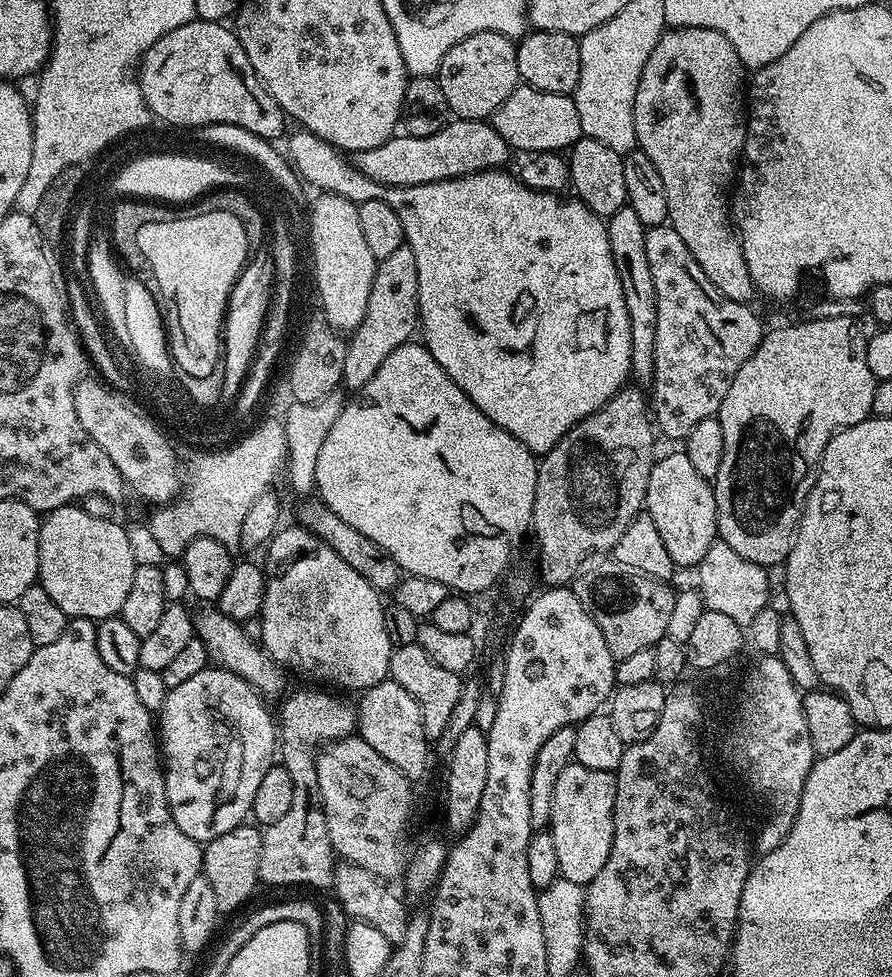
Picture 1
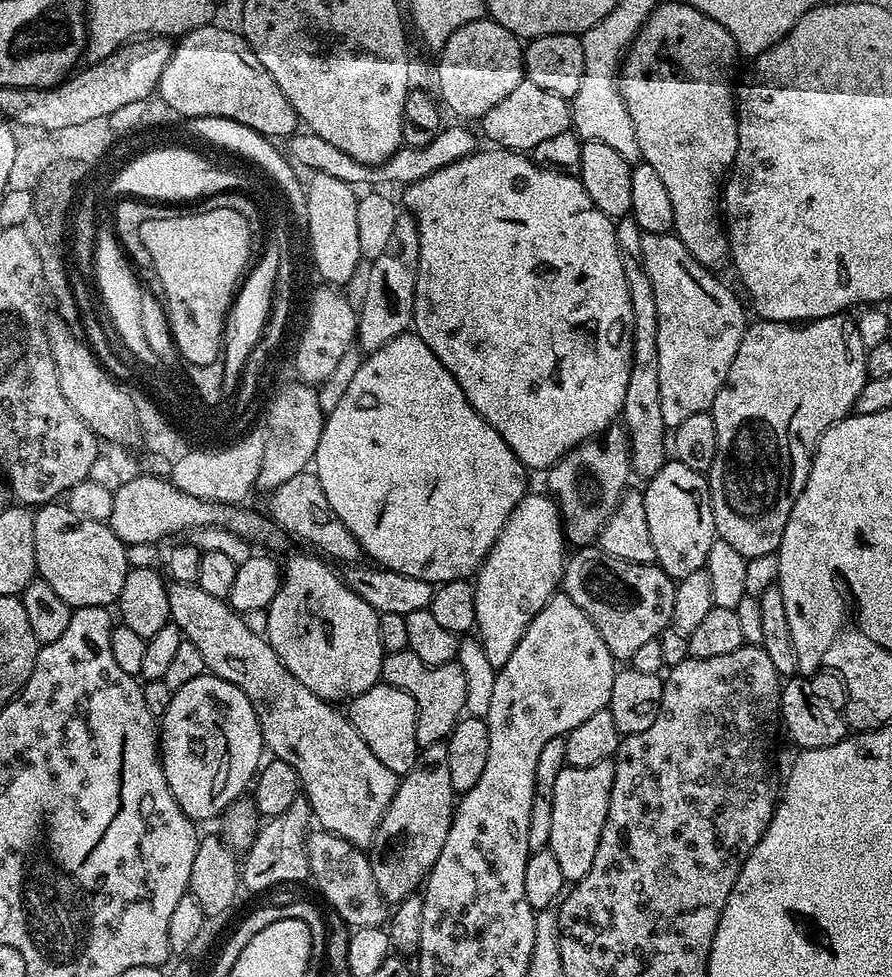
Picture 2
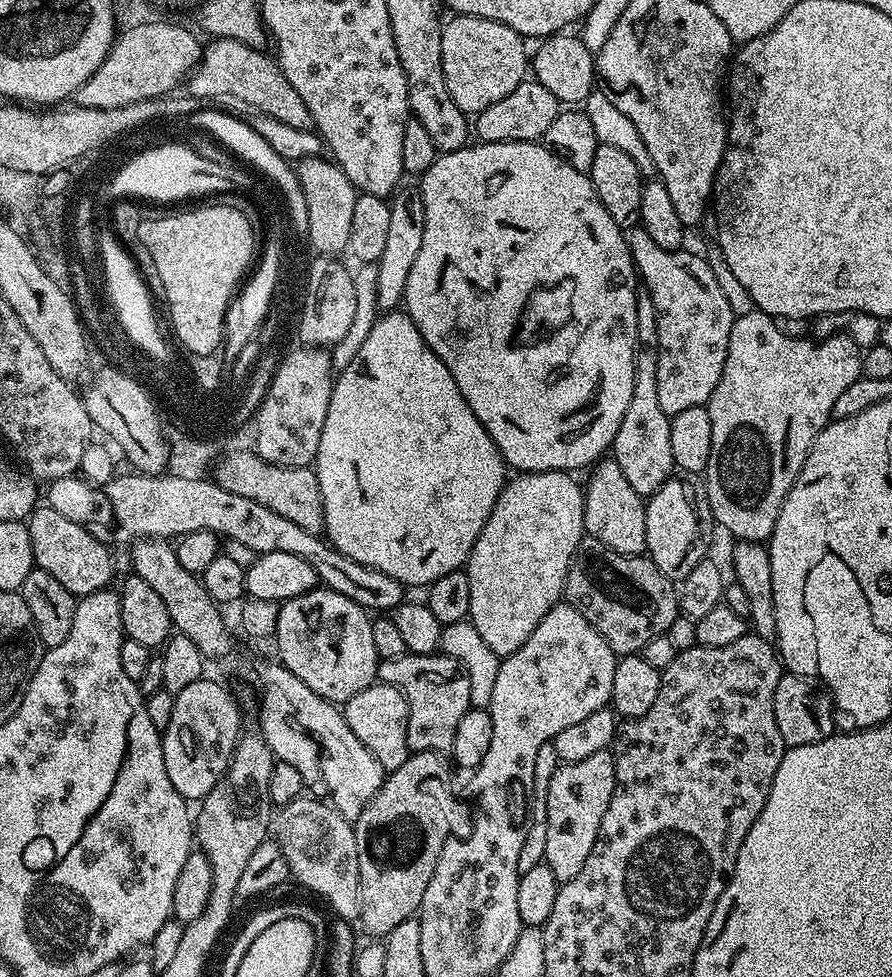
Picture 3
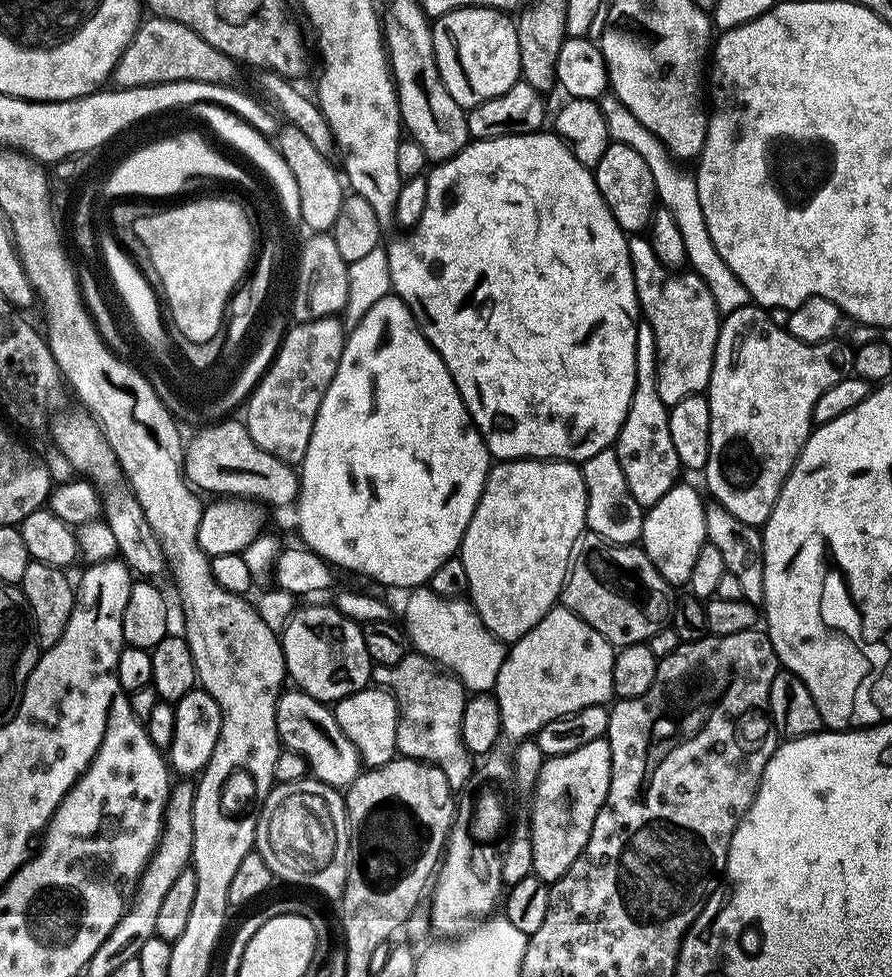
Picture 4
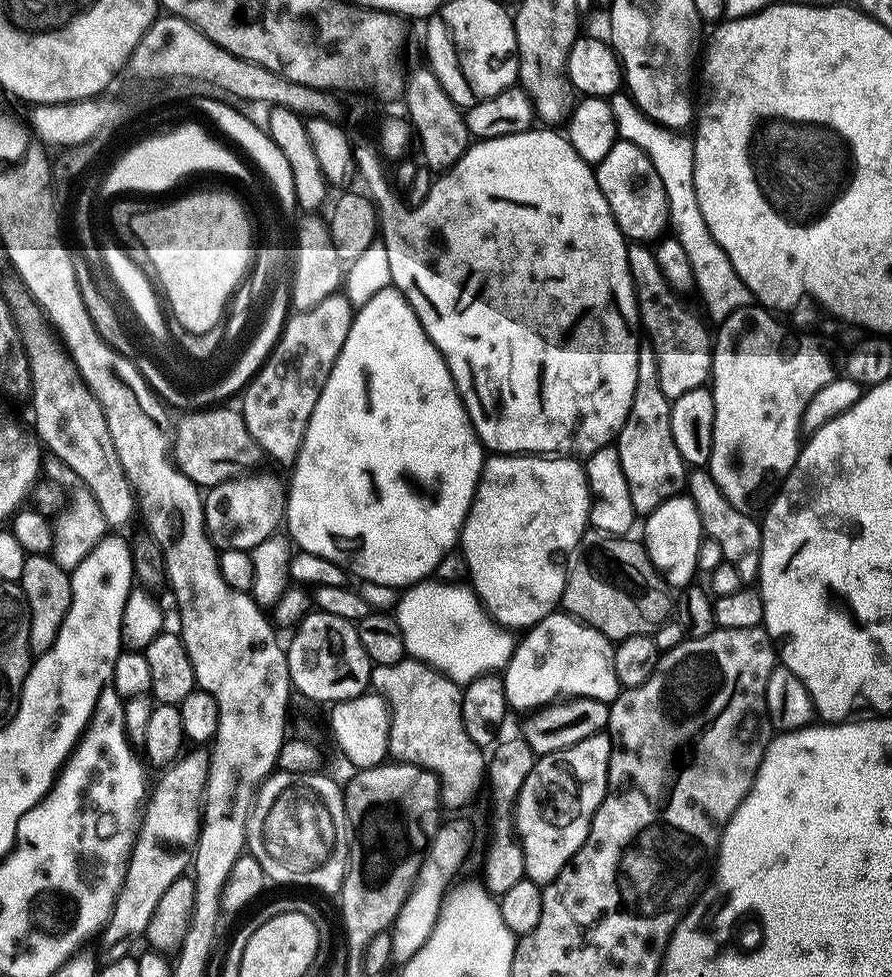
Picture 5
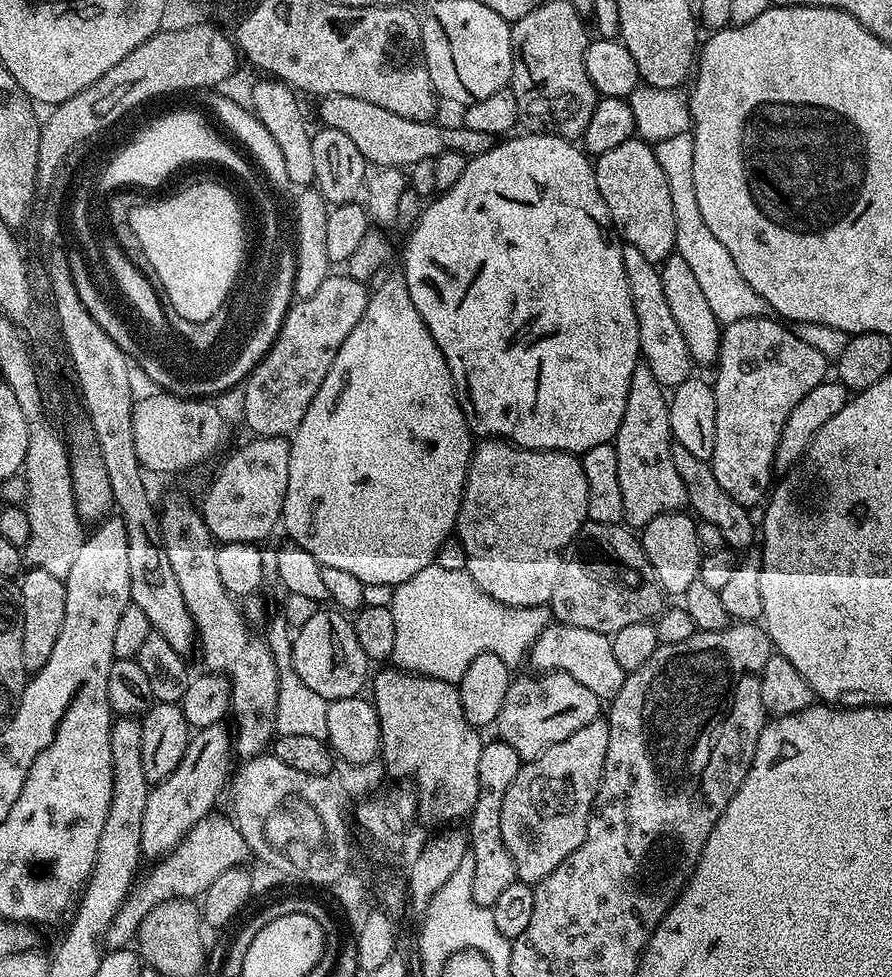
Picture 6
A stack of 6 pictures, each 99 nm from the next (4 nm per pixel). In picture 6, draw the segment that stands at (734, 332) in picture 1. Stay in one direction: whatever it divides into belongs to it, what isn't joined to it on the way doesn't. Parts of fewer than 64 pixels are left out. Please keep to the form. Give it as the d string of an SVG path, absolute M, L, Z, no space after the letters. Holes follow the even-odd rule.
M624 244L622 250L622 266L626 270L626 282L634 306L634 318L638 322L642 362L650 366L650 374L654 374L661 388L674 389L693 375L694 365L691 354L686 350L686 338L682 338L678 322L674 322L674 314L670 314L670 306L662 290L660 269L629 244Z

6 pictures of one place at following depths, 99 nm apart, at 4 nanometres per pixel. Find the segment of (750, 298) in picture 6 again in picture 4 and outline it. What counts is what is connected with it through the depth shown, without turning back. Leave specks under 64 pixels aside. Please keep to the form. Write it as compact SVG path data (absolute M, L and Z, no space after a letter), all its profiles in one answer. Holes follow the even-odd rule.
M605 95L599 105L606 120L609 137L615 143L630 146L630 150L642 154L646 166L650 166L650 174L654 174L656 199L663 208L670 210L670 214L674 214L674 222L678 222L678 230L681 231L686 245L687 267L699 274L706 286L710 286L716 309L722 314L727 314L746 306L750 303L746 286L742 286L738 274L734 274L734 270L730 270L730 266L722 262L722 254L718 254L718 246L714 246L714 238L710 238L710 230L706 230L706 217L702 214L702 202L698 202L698 186L695 179L680 172L680 166L659 138L650 134L650 130L646 130L646 126L642 126L642 122L638 122L638 118L634 118L634 114L630 114L630 110L626 110L626 106L622 106L622 102L615 96Z

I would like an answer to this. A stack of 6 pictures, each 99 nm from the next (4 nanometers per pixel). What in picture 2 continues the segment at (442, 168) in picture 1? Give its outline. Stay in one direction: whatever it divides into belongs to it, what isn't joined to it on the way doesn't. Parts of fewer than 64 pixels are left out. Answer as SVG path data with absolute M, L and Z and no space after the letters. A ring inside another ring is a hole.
M456 122L453 128L441 127L438 138L434 138L434 142L418 148L397 147L396 151L391 153L383 162L355 160L350 154L338 150L338 146L326 142L326 138L318 138L318 134L307 130L297 131L287 141L287 144L289 144L288 148L286 147L286 152L292 164L299 166L301 169L309 168L309 173L312 174L317 172L330 174L330 178L338 178L341 182L353 186L361 186L360 184L368 184L364 186L384 186L384 183L407 186L426 178L430 174L434 174L434 170L442 170L442 166L450 166L477 151L477 133L475 131L472 133L470 129L463 128L463 126L468 127L460 122Z

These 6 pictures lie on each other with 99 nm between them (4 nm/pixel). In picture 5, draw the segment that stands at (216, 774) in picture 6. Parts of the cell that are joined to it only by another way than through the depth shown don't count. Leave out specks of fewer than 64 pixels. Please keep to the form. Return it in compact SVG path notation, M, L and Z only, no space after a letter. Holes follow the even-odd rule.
M185 751L171 766L163 769L164 777L156 784L156 789L151 789L146 800L146 807L142 812L142 819L138 824L138 835L130 849L130 855L126 863L124 880L121 882L120 892L116 895L116 900L112 904L112 911L108 915L107 923L102 928L104 934L104 944L108 948L116 948L119 944L124 944L127 940L132 940L135 936L143 937L148 931L150 914L158 906L162 894L166 894L166 889L170 882L174 882L180 876L189 871L194 860L196 842L200 838L200 826L202 823L202 805L204 803L204 782L202 775L208 771L209 753Z

